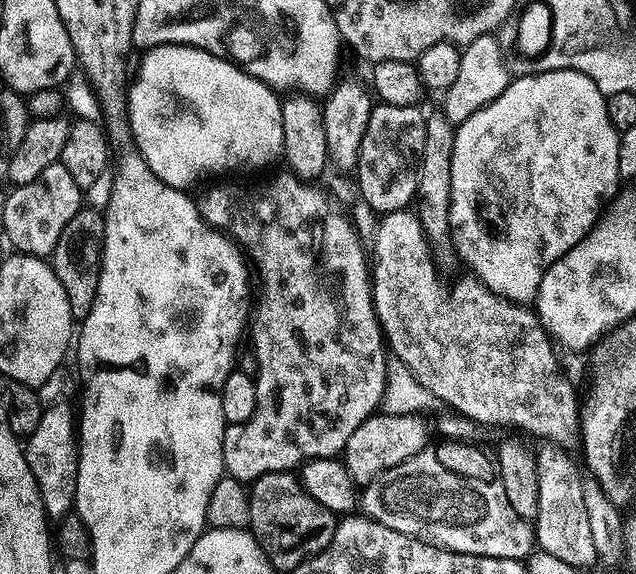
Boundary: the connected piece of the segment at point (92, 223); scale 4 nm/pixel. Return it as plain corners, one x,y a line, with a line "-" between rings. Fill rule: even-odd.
83,206
82,210
76,213
76,217
72,217
68,225
64,225
64,233
60,233
60,241
56,241
52,266
56,277
60,277
60,285
64,285
64,294
68,296
68,309
72,309
72,317
76,321
86,319
92,309
92,301
96,301
105,228
105,214
101,210

